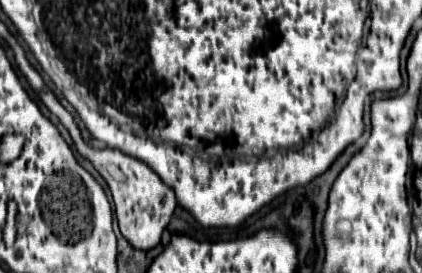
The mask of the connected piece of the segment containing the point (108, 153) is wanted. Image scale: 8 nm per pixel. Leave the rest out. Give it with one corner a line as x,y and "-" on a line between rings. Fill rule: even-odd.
54,94
50,96
38,96
44,106
60,120
60,124
68,130
68,134
72,136
72,142
74,142
74,148
76,152
90,160
92,166
98,170
98,174
106,180
110,192
112,192
112,200
114,200
114,212
116,212
116,220
118,220
118,228
122,232
122,236
130,242
132,248
136,250
152,250
154,246
160,244
160,236
164,232
164,228
168,226
172,214
174,214
174,208
176,208
176,198
174,198
174,192
164,186
164,182
158,178
158,174
154,174
144,162
132,158
132,156
126,156
122,154
120,150
114,150
114,148
104,148
104,150
94,150
90,148
88,144
84,144
82,136
80,136
80,130
78,130
78,124
74,122
72,114
56,100

